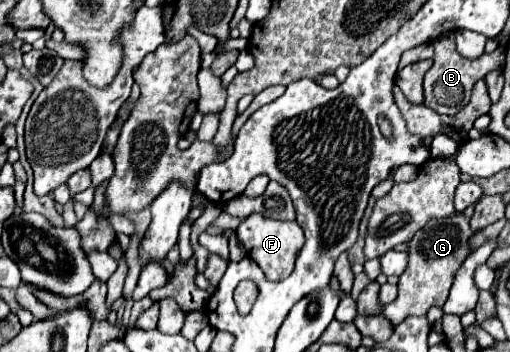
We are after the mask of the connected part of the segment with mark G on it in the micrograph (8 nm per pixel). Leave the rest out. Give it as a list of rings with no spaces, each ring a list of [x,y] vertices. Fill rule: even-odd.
[[[462,213],[444,219],[432,219],[416,233],[408,249],[408,267],[398,281],[398,297],[382,311],[392,327],[400,325],[408,315],[424,315],[430,307],[442,307],[446,303],[456,271],[472,253],[470,237],[474,233],[476,231],[470,229],[470,219]]]

